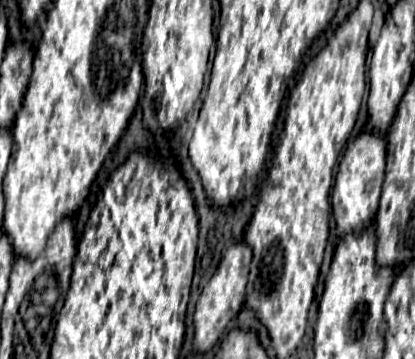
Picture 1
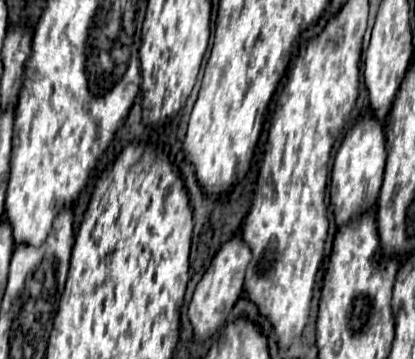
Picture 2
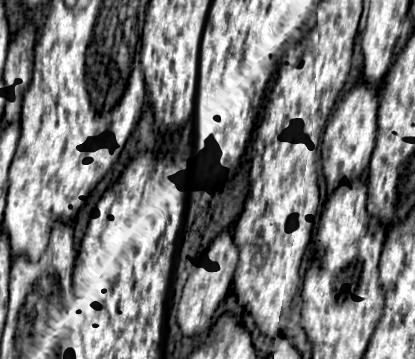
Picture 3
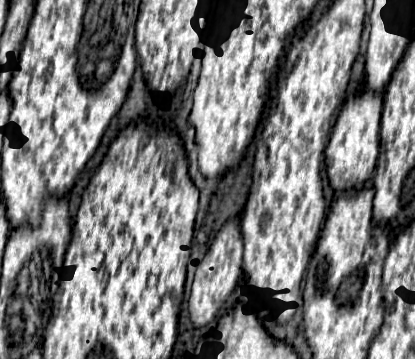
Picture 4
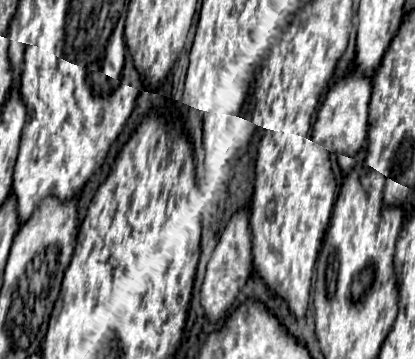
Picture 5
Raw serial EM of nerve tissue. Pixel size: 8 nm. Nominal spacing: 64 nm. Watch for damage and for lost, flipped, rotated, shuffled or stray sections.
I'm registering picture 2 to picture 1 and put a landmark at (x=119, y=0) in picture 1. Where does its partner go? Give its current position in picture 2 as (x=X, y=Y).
(x=118, y=1)

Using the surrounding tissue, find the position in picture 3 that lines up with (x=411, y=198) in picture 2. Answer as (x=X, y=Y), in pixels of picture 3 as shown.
(x=404, y=178)

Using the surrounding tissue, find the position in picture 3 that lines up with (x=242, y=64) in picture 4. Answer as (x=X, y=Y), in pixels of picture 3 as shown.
(x=227, y=80)

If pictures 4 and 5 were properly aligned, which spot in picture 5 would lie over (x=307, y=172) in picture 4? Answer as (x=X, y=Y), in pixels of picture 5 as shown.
(x=317, y=166)

